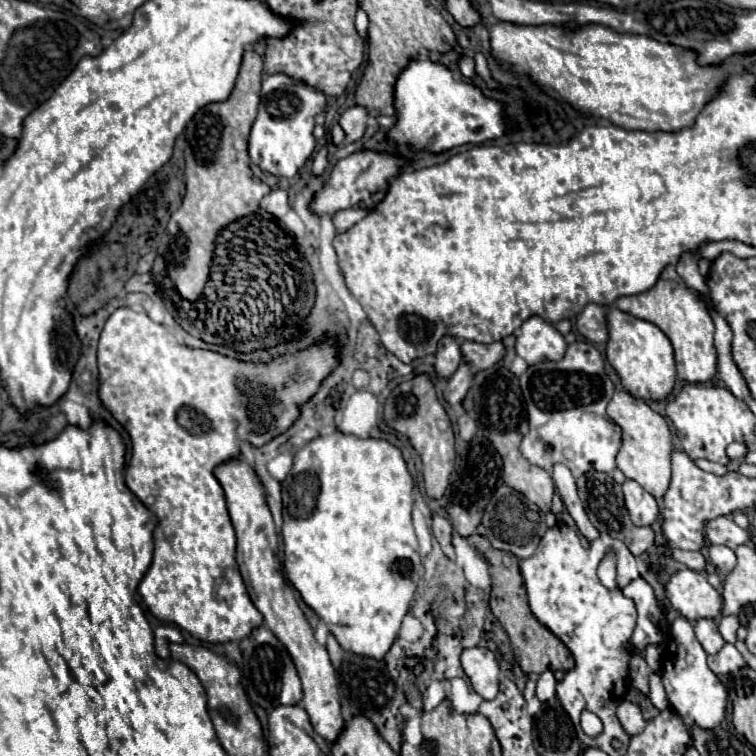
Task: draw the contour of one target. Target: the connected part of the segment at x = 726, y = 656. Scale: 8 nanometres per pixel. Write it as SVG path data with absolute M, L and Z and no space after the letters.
M725 644L717 654L707 656L707 664L715 674L731 674L745 666L745 660L733 644Z

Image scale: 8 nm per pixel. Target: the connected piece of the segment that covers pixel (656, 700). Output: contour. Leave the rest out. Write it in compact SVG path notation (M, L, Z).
M651 674L651 678L649 678L649 700L659 710L663 710L663 708L669 706L667 700L665 700L665 690L663 690L661 678L657 674Z

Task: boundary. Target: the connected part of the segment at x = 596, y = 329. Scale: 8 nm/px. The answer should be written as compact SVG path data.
M587 304L575 322L577 332L587 338L593 344L601 344L607 340L607 320L605 320L605 308L597 304Z

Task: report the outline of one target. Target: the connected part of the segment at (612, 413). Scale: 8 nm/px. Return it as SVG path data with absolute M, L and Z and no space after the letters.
M619 390L613 394L611 402L607 404L609 418L621 428L621 448L617 454L617 468L625 474L625 478L635 480L643 490L661 498L667 492L669 478L671 478L671 432L667 420L653 412L643 400L635 400L629 392Z

